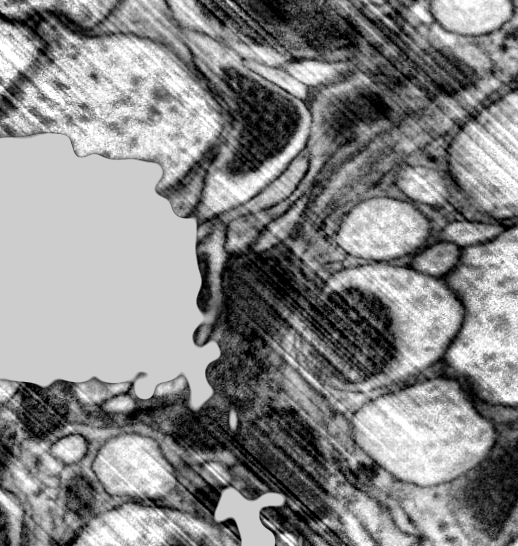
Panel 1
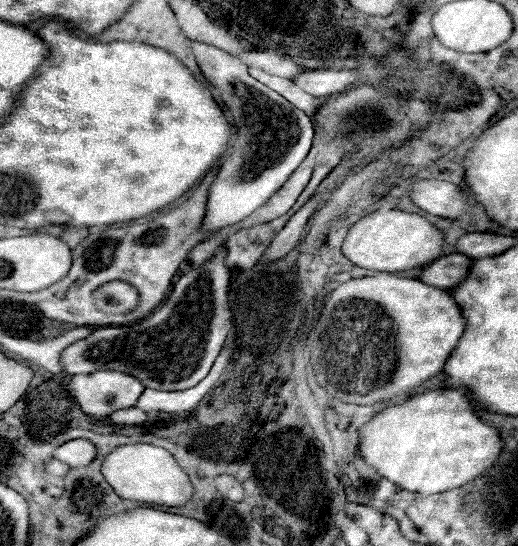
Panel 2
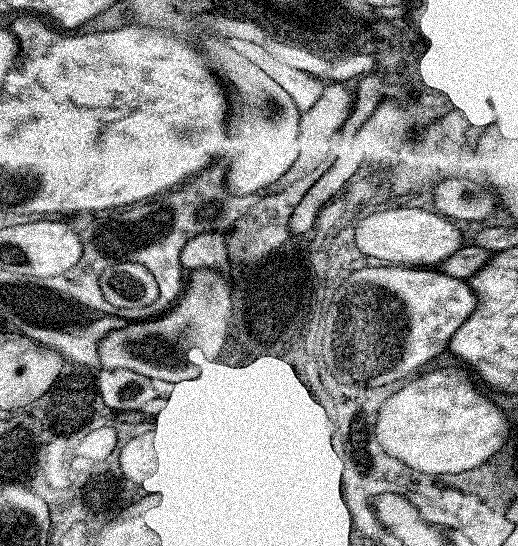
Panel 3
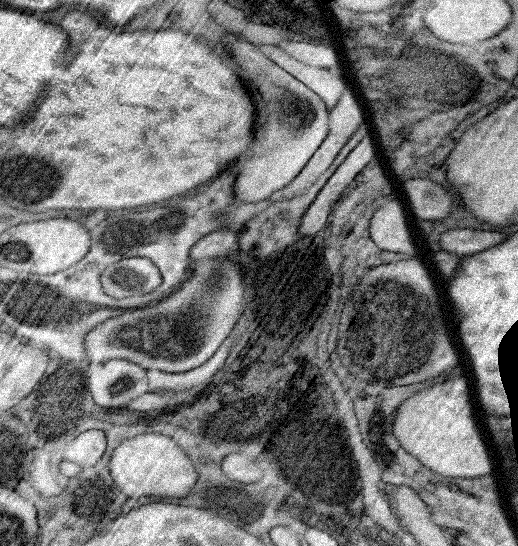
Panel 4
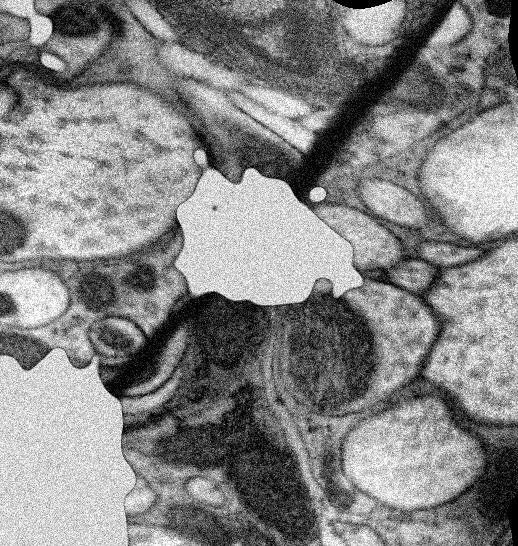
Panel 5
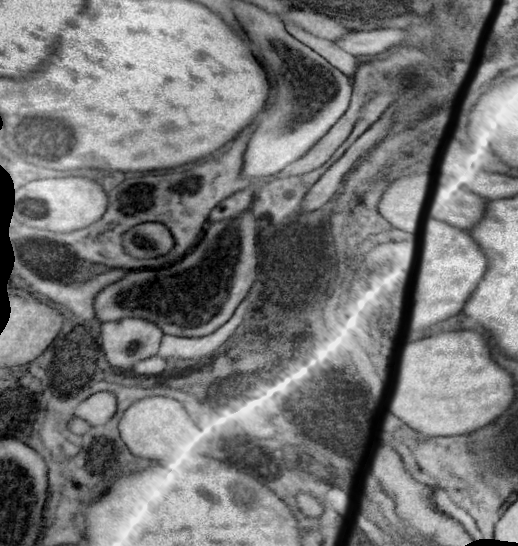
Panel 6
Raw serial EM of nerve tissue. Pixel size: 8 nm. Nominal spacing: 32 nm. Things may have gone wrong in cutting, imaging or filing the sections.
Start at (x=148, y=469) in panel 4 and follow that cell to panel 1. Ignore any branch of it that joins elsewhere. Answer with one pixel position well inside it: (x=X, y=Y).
(x=132, y=466)

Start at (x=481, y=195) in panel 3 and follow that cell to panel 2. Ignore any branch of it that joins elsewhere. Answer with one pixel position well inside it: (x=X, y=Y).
(x=441, y=198)

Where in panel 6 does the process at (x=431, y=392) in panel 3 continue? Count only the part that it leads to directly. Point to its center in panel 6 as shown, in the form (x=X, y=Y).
(x=443, y=384)

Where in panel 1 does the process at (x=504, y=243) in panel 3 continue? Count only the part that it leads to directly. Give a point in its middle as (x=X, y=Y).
(x=462, y=234)

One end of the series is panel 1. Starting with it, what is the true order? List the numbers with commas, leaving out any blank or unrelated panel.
1, 2, 6, 5, 4, 3

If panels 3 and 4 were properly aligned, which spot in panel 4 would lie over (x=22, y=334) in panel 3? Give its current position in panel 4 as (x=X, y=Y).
(x=11, y=333)

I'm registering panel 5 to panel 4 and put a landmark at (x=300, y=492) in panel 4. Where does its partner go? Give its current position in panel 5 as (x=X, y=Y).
(x=264, y=524)

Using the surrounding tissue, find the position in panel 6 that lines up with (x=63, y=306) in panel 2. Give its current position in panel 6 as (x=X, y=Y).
(x=94, y=248)

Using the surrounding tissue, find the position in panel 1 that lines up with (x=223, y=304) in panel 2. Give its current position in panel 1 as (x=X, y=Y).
(x=219, y=287)

